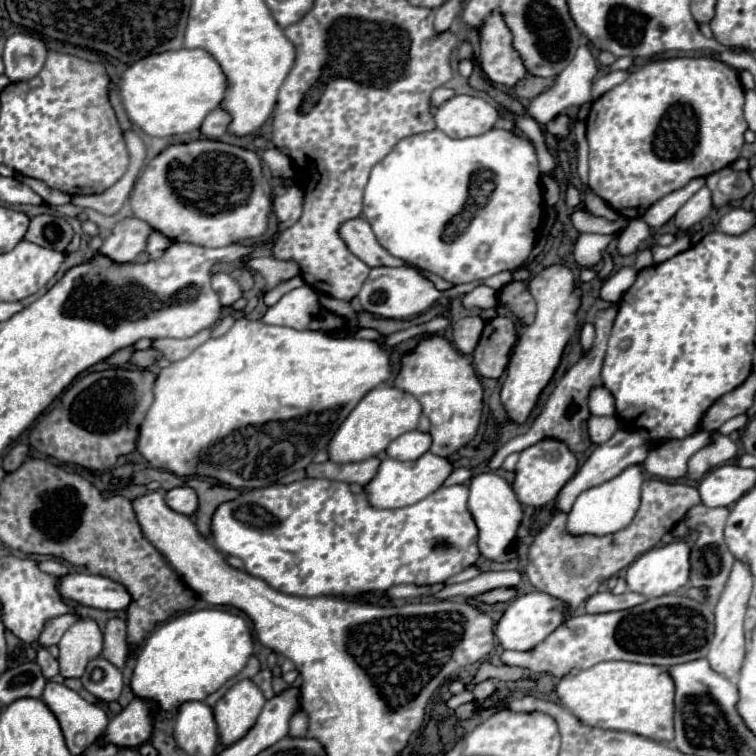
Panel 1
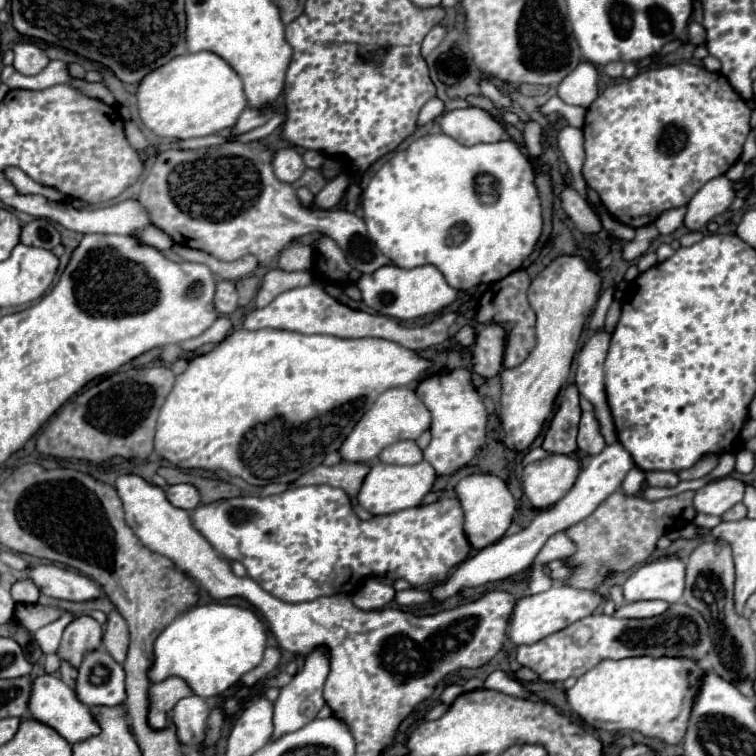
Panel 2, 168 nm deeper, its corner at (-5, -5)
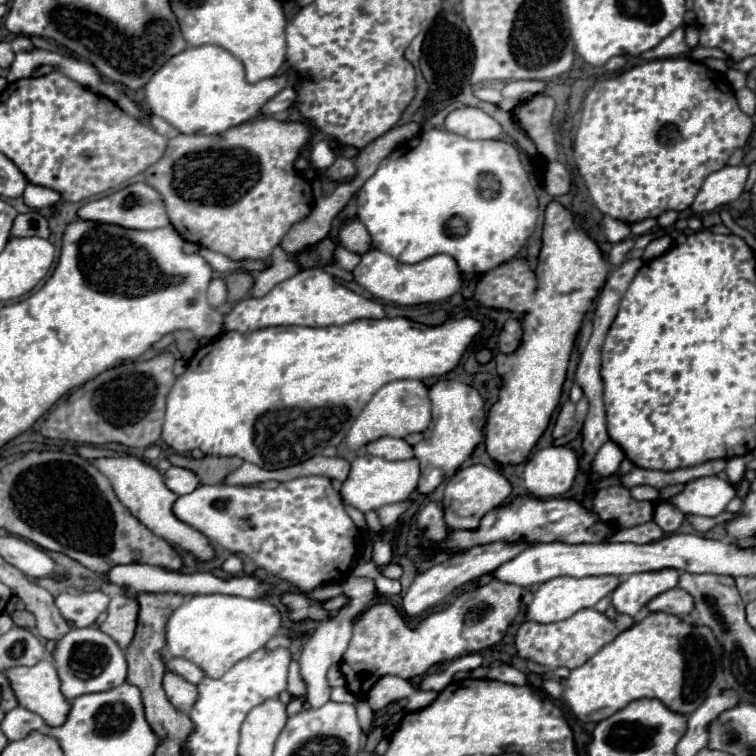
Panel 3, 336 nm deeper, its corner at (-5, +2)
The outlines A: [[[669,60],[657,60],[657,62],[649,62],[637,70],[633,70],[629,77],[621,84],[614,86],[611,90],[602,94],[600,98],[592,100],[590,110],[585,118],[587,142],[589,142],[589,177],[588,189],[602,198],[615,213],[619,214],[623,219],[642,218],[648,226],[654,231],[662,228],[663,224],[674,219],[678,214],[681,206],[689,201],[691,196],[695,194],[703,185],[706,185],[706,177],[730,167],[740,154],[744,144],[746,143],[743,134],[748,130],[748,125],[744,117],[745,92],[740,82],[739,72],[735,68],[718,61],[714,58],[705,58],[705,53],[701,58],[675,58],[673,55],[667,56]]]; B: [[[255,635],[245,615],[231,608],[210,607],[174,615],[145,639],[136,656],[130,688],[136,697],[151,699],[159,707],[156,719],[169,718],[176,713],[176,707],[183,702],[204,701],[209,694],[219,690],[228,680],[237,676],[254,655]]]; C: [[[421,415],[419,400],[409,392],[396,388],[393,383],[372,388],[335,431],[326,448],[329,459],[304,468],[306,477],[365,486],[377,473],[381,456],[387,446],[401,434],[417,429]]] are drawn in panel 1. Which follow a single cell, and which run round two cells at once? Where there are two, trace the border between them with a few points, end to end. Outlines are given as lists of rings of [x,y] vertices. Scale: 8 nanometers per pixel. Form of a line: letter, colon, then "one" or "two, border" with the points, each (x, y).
A: two, border (705, 177), (694, 177), (678, 189), (663, 195), (642, 217)
B: one
C: two, border (380, 456), (361, 458), (358, 461), (349, 462), (336, 462), (329, 459)

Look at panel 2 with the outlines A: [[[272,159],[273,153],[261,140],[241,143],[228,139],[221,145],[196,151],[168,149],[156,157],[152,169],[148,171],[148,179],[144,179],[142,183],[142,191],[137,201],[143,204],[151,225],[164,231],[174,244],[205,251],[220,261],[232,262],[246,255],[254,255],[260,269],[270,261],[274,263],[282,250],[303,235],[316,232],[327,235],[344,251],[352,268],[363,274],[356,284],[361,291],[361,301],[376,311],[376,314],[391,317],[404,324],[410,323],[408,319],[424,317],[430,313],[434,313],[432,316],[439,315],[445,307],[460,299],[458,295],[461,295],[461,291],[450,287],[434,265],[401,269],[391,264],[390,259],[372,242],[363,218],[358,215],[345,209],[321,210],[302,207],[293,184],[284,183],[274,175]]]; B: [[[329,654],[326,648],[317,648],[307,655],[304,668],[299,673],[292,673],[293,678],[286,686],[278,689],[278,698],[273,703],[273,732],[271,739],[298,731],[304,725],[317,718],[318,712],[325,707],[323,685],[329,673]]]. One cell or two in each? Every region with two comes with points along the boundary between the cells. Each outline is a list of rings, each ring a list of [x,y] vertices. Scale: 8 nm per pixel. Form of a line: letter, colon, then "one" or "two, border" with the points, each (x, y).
A: two, border (391, 264), (380, 266), (371, 273), (363, 274)
B: one

